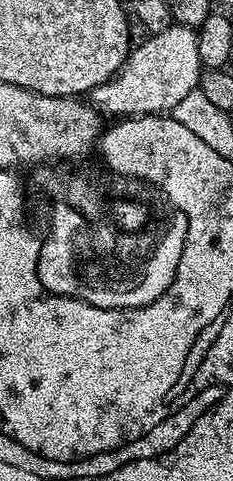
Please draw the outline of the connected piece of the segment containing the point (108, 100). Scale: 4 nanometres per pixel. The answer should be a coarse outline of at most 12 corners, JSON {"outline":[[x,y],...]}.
{"outline":[[198,31],[143,37],[88,98],[103,115],[173,111],[199,89]]}

